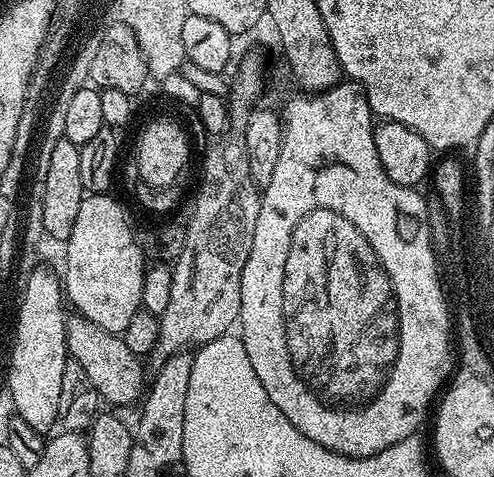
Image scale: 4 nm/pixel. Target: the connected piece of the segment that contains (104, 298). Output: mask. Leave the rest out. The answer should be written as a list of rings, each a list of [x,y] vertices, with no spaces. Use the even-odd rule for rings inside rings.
[[[108,193],[85,196],[65,249],[68,250],[64,253],[62,288],[71,308],[73,305],[76,308],[73,310],[90,323],[122,334],[130,318],[142,307],[142,279],[146,268],[145,254],[135,242],[134,229],[128,226],[123,207]]]

